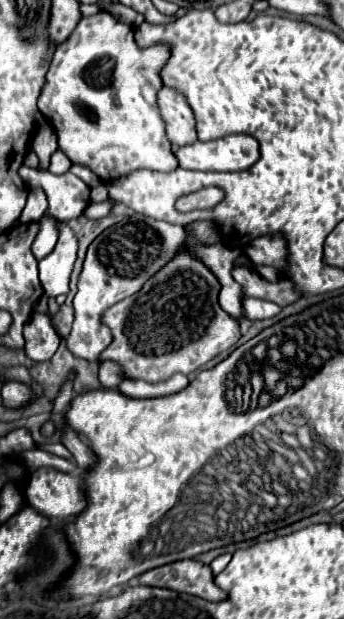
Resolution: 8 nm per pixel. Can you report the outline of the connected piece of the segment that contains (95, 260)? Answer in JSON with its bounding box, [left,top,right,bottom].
[65,214,187,360]

